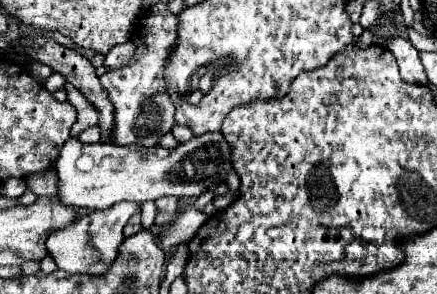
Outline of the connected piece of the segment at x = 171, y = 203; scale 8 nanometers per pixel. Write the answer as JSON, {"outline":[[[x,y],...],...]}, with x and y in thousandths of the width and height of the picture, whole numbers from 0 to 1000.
{"outline":[[[364,670],[355,684],[355,697],[359,697],[355,759],[364,772],[378,772],[382,759],[391,759],[405,738],[405,724],[410,724],[410,677],[405,670]]]}

